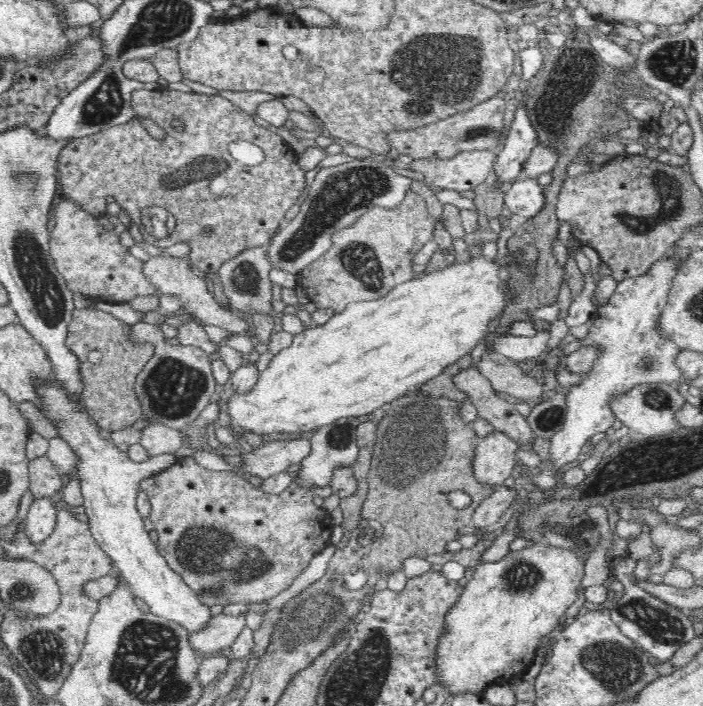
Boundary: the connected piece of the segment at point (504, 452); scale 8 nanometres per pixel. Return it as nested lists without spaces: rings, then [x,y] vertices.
[[[496,431],[478,438],[468,464],[470,477],[482,486],[510,481],[518,446],[513,440]]]

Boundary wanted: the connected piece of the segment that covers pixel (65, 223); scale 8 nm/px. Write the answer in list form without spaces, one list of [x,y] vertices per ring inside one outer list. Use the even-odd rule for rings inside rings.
[[[66,196],[62,200],[54,200],[50,206],[49,218],[52,218],[52,228],[47,228],[47,247],[50,257],[54,261],[56,271],[60,273],[70,291],[74,295],[90,297],[106,302],[126,303],[136,295],[154,295],[156,289],[144,279],[140,273],[140,260],[129,255],[125,246],[118,241],[118,235],[108,231],[94,219],[93,215],[86,214],[77,203]]]

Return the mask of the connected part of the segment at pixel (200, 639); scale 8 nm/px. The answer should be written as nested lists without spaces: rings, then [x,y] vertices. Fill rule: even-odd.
[[[246,612],[230,615],[220,613],[210,620],[208,630],[190,633],[190,644],[197,653],[223,654],[245,625],[246,616]]]

